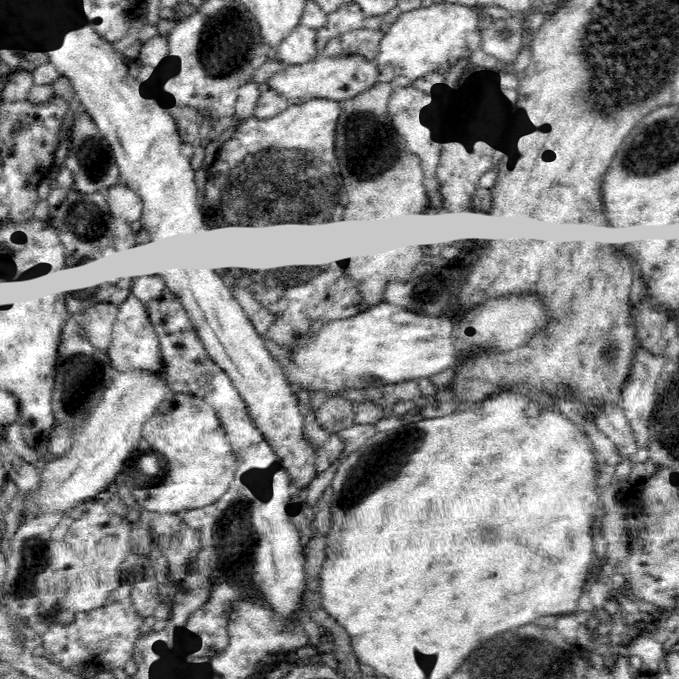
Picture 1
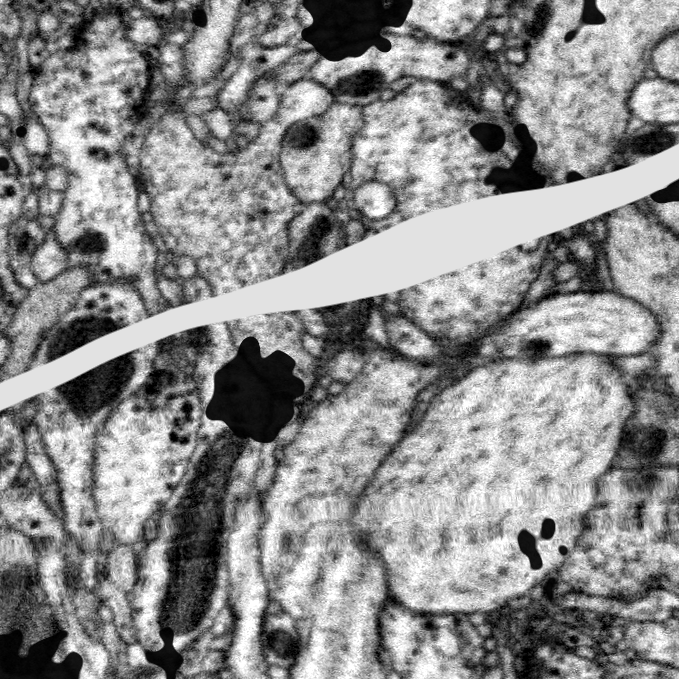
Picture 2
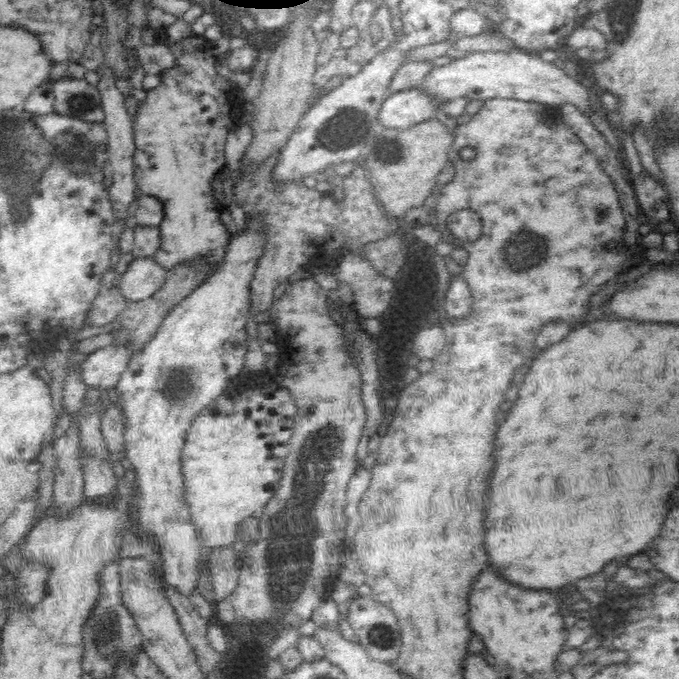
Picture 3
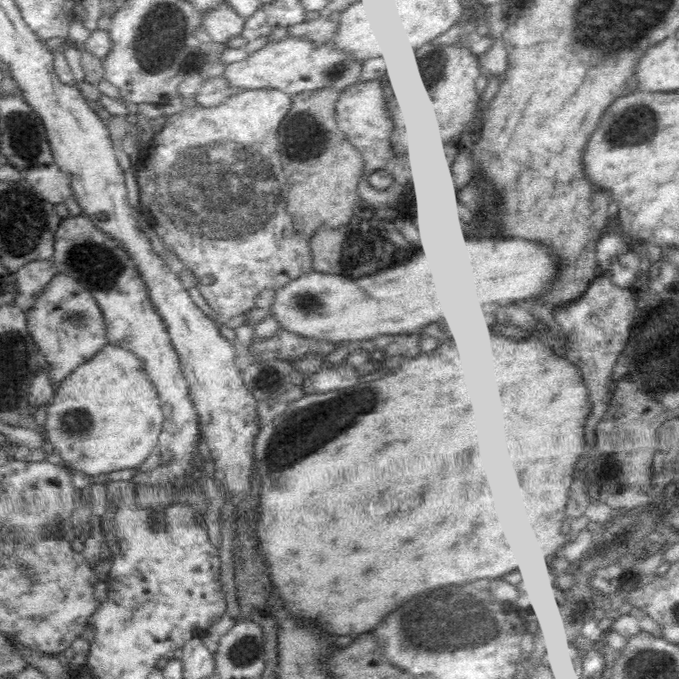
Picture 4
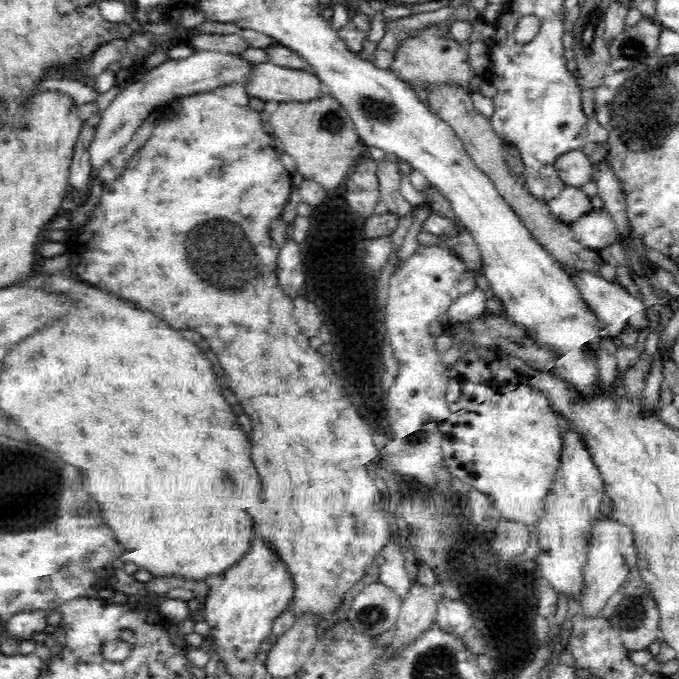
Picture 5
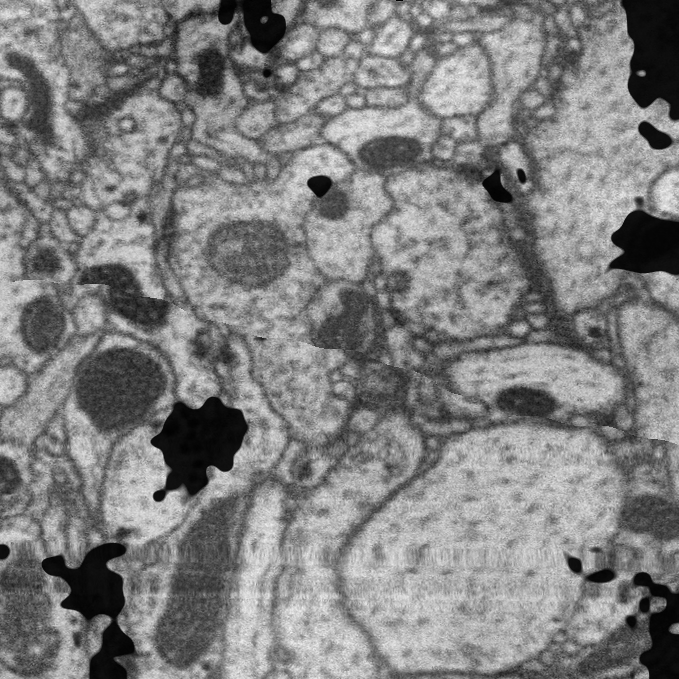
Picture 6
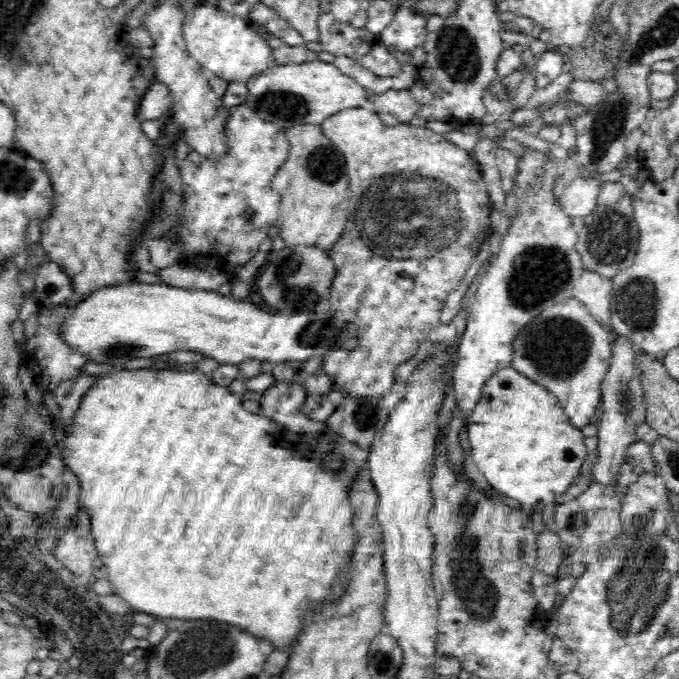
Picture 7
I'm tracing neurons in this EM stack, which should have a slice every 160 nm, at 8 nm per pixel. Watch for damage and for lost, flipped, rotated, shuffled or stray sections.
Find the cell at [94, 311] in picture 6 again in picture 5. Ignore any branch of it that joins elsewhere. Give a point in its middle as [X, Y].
[595, 230]

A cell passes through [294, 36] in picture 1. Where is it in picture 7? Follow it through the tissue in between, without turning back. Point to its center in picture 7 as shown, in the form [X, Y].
[407, 32]

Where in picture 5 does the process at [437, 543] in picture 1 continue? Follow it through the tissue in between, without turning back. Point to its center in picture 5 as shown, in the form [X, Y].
[135, 406]

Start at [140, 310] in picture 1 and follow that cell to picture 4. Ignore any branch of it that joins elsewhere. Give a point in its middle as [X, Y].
[66, 323]

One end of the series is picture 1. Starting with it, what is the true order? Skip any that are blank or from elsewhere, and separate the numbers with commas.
1, 4, 7, 6, 2, 3, 5

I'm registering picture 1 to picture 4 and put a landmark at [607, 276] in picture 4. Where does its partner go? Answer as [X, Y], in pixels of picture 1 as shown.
[644, 327]

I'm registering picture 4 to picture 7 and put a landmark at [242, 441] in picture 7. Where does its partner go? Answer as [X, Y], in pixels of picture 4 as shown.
[403, 406]

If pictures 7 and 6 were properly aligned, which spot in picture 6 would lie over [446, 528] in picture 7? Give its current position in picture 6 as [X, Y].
[219, 568]

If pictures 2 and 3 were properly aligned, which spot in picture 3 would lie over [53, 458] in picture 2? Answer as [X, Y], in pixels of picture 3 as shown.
[140, 461]

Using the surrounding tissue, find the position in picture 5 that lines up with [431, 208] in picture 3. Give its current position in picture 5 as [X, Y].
[298, 194]

